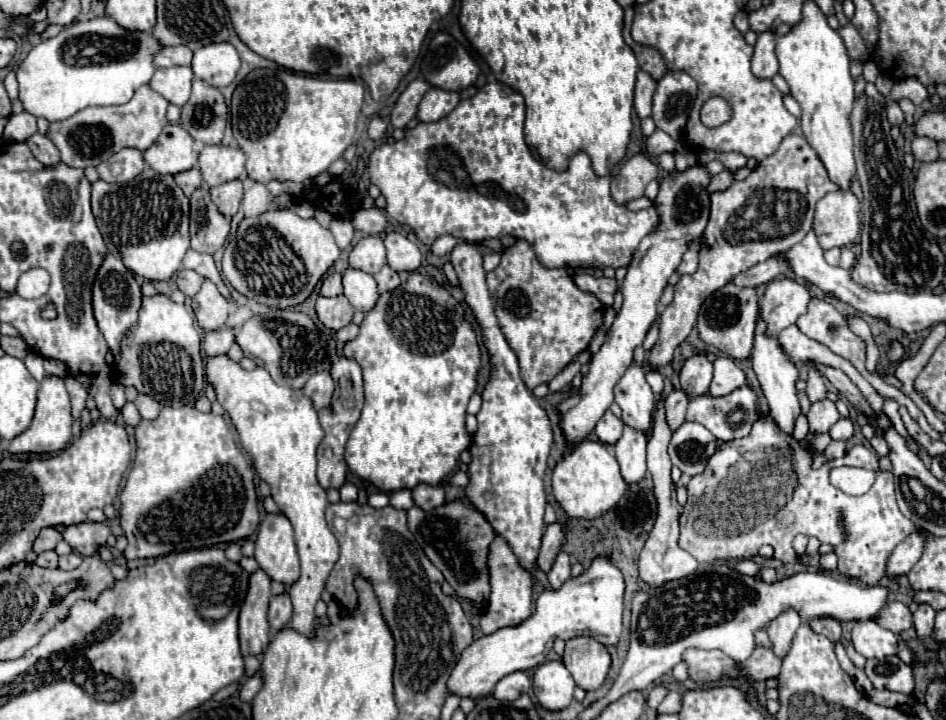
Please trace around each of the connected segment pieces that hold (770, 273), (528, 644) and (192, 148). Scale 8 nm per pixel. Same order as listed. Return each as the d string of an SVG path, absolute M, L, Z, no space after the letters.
M770 257L768 261L754 265L752 269L740 273L734 279L734 283L740 285L740 287L758 287L762 283L770 283L772 279L784 275L788 269L790 269L790 265L784 257Z
M596 557L588 571L566 581L558 591L542 591L536 599L536 611L522 625L502 627L492 635L476 639L468 649L464 649L448 679L448 693L470 699L490 695L502 677L542 665L554 639L568 641L572 637L586 635L606 647L616 645L622 633L622 595L624 577L620 569L604 557Z
M170 123L162 129L158 141L144 151L144 161L156 173L182 173L198 163L198 147L186 129Z

